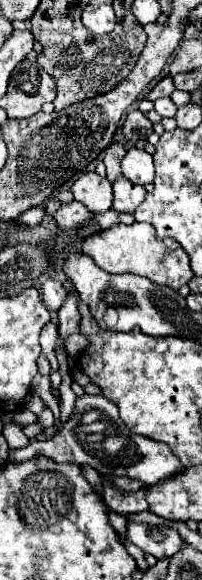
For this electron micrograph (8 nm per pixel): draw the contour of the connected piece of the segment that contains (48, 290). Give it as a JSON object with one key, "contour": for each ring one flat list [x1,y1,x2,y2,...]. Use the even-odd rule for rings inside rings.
{"contour":[[45,280,41,284,41,300,49,310,59,310,67,298,67,290,57,280]]}

